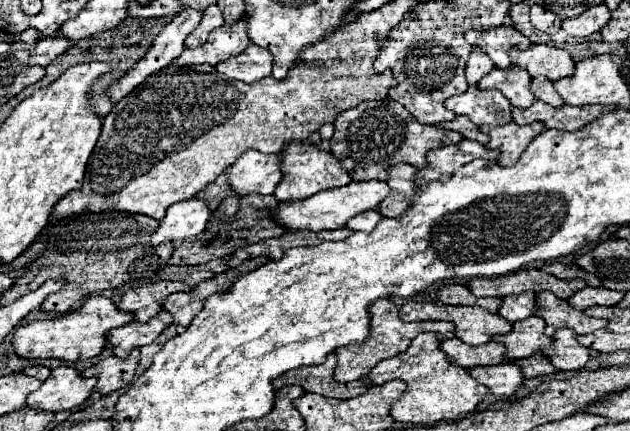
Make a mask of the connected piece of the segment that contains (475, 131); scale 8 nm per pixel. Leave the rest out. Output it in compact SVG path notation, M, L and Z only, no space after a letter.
M457 116L453 122L441 124L441 128L445 128L445 130L455 130L455 132L459 132L463 138L477 140L477 142L481 142L481 144L487 144L487 142L489 142L489 136L483 134L483 132L481 132L469 118L465 118L465 116Z

